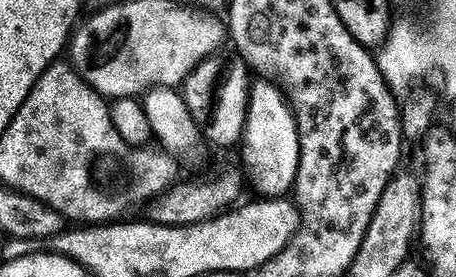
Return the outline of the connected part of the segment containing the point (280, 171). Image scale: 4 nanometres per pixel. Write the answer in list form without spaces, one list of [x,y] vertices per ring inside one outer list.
[[[257,81],[250,89],[248,118],[245,120],[243,137],[243,160],[249,164],[249,172],[253,175],[253,184],[260,195],[265,198],[285,198],[294,191],[297,182],[297,171],[301,161],[301,131],[297,128],[297,117],[294,107],[287,101],[282,92],[269,82]]]

